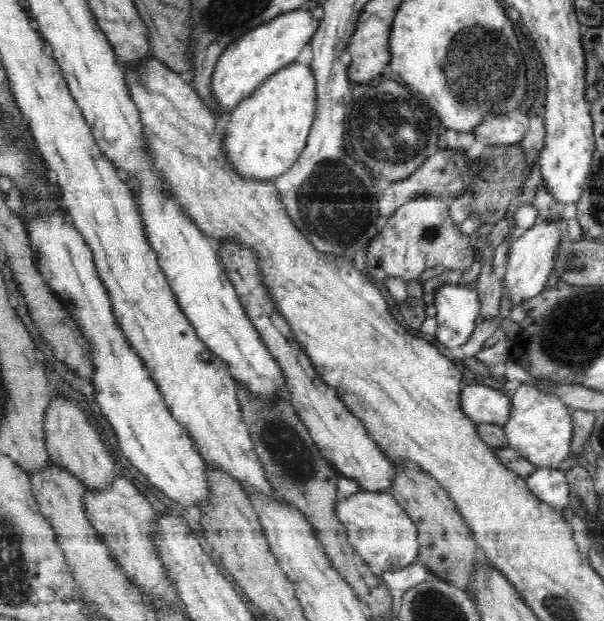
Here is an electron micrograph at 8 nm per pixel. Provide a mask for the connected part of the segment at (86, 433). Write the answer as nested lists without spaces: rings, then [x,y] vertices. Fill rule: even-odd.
[[[59,395],[51,400],[45,415],[45,436],[47,455],[51,463],[66,469],[90,491],[108,491],[114,483],[114,460],[100,439],[97,428],[88,421],[84,410],[74,399]]]

